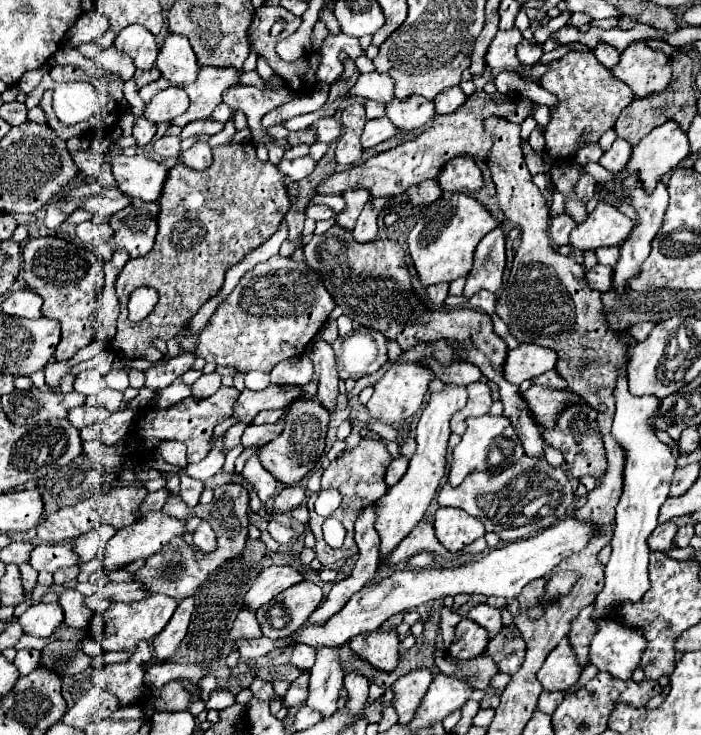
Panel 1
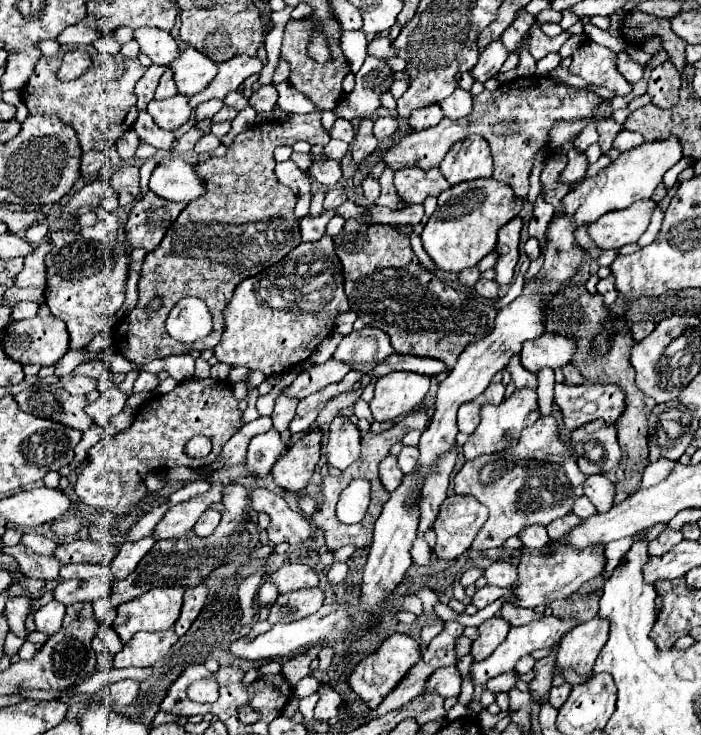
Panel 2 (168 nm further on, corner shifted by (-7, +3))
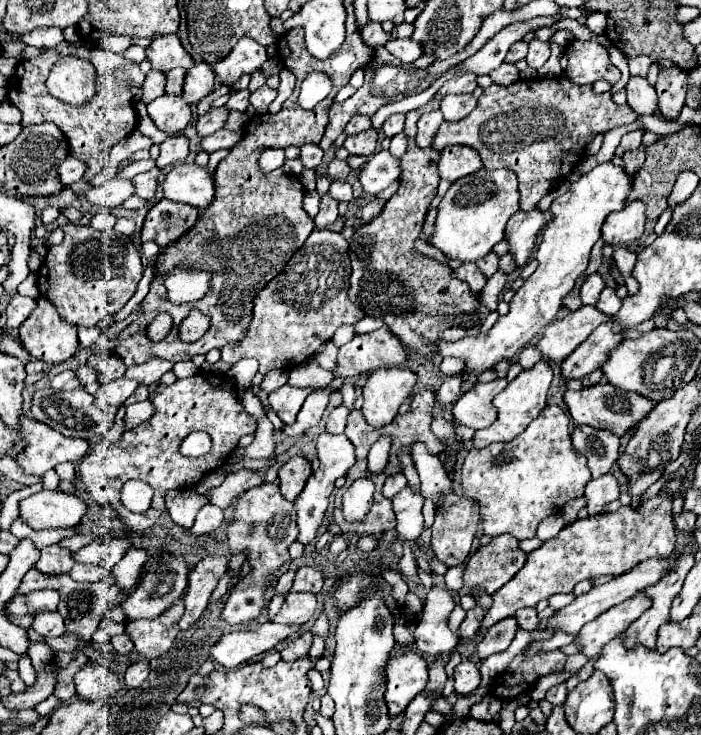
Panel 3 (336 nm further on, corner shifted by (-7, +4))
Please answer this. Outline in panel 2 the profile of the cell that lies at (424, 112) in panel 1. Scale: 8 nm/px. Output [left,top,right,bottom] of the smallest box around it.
[408,103,444,131]

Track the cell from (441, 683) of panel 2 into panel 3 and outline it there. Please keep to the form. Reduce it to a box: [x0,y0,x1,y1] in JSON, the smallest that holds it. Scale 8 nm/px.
[454,662,480,694]

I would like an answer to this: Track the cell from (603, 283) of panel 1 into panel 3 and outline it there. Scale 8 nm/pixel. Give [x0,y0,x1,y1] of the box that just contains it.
[596,286,622,314]

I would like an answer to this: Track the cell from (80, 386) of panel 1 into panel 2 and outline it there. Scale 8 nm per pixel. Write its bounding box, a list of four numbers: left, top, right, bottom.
[64,377,96,395]

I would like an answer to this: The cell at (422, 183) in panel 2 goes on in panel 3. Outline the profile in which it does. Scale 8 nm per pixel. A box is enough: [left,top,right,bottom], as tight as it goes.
[348,98,488,358]

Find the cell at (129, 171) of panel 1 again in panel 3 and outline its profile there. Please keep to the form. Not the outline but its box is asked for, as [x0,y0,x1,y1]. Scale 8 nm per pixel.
[164,164,214,208]

